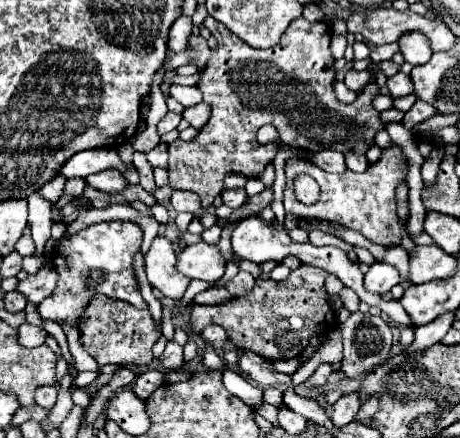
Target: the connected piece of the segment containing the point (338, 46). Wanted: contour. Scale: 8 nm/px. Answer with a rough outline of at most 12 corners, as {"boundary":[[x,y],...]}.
{"boundary":[[332,35],[332,57],[342,59],[346,49],[344,35]]}

